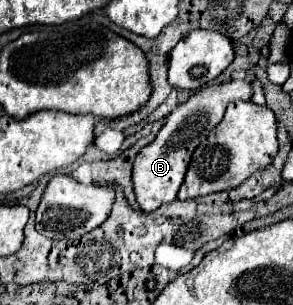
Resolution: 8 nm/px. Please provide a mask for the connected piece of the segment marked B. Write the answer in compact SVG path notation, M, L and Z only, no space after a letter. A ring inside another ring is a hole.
M232 80L226 84L206 86L202 92L192 94L184 104L178 104L178 108L168 116L162 130L156 134L154 142L142 148L134 162L134 192L140 208L144 212L152 212L160 208L162 204L174 202L178 188L184 182L184 174L188 170L190 158L194 150L208 138L208 134L222 122L224 112L230 102L234 100L250 100L254 94L252 82L248 80Z

